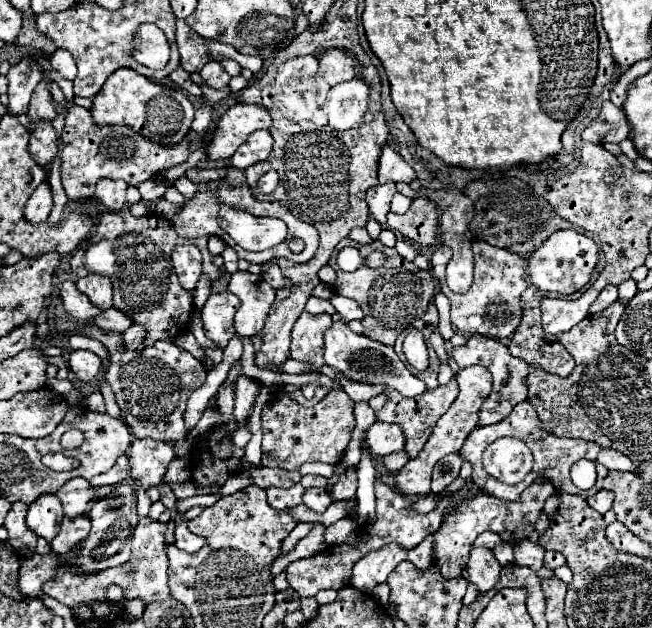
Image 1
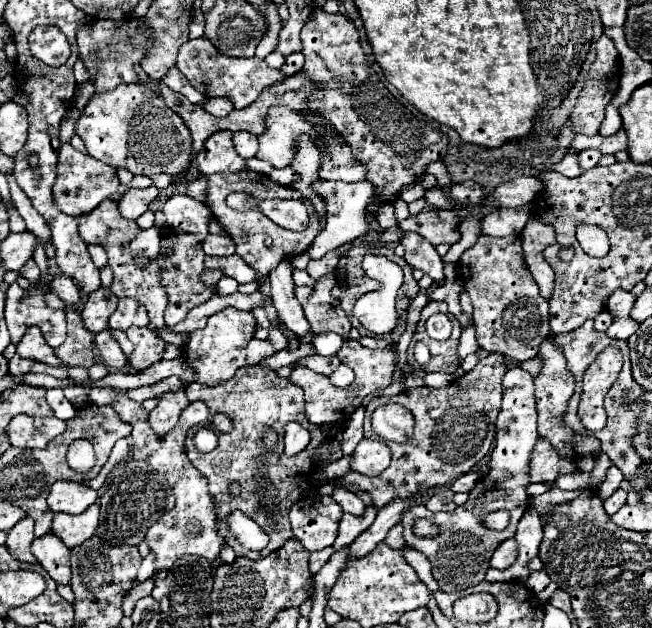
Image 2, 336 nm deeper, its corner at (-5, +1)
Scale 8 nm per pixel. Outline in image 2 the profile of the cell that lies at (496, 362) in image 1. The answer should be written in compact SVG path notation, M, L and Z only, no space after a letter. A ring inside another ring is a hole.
M490 354L482 358L474 370L466 372L460 380L452 382L446 388L412 388L396 396L380 396L372 398L366 406L366 418L364 418L364 438L382 440L376 436L370 428L372 412L378 406L384 404L400 404L408 408L416 420L412 440L406 444L386 442L392 452L392 464L378 476L378 478L366 478L362 474L348 472L344 474L344 480L350 484L360 486L366 490L378 508L386 506L388 502L396 498L408 498L418 494L420 490L430 490L438 486L446 486L458 476L470 472L478 462L482 462L496 438L496 416L500 412L502 402L502 378L506 374L508 366L504 362L502 354Z

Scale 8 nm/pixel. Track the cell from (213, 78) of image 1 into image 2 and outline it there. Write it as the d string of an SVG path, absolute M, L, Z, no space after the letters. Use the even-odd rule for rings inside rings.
M210 98L210 100L206 100L204 108L206 108L206 112L210 112L216 118L224 118L232 112L234 106L230 106L230 100L226 100L226 98L214 98L214 100Z

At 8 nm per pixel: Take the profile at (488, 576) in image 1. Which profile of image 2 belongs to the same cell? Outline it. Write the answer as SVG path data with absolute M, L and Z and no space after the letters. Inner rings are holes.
M512 538L502 542L502 546L498 546L494 556L490 558L490 566L504 570L504 568L510 568L516 562L516 558L518 558L518 546L516 546L516 540Z

